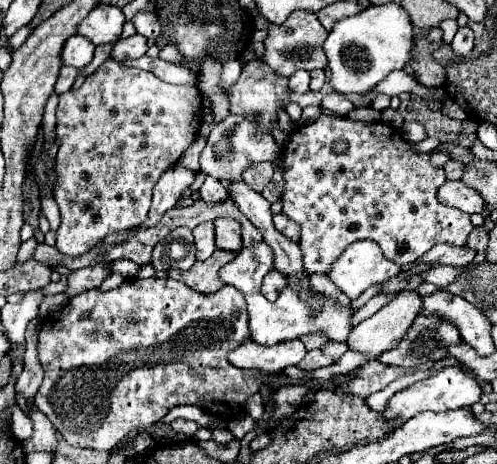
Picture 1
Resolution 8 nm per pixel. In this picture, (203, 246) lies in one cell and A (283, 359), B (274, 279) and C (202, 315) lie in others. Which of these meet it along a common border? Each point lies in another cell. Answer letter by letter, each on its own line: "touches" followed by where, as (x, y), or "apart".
A: apart
B: apart
C: apart

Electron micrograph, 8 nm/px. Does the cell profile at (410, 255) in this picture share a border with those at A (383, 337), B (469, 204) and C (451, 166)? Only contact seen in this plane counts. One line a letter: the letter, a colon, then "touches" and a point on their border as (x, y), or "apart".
A: apart
B: touches (448, 205)
C: touches (444, 172)

